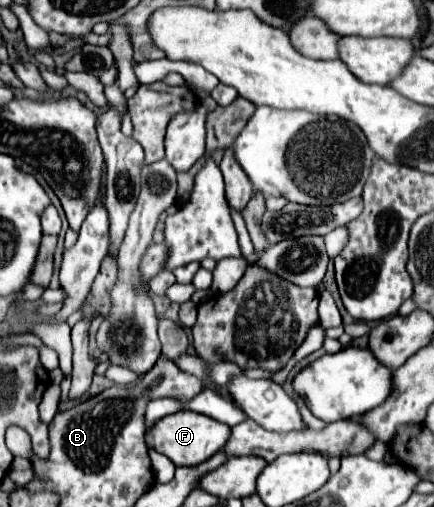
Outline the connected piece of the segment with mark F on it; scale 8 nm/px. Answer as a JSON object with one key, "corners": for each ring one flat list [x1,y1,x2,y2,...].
{"corners":[[181,410,171,416,161,418,147,434,147,446,155,448,157,452,165,454,175,466,197,466,199,462,205,462,215,452,223,450,231,436,231,428,227,424,221,424,217,420,211,420,209,416]]}

